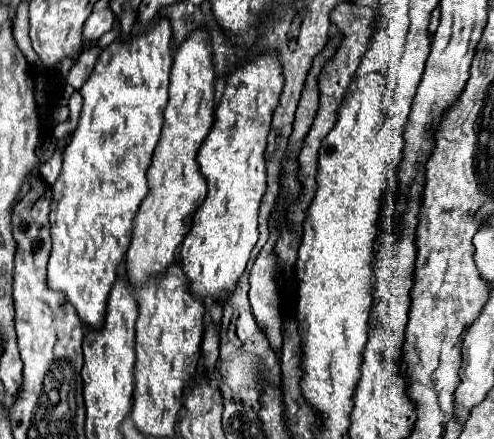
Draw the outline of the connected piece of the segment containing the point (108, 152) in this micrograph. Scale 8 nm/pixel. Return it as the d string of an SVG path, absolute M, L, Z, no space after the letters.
M161 20L127 44L115 40L111 46L103 48L89 80L81 88L81 118L69 146L63 152L63 170L53 184L49 214L53 248L47 264L47 286L63 294L65 300L77 310L83 326L93 330L103 328L105 324L107 300L119 276L119 264L123 262L133 236L133 218L137 216L145 194L149 194L145 172L151 164L151 154L159 142L163 126L171 64L171 26L167 20Z

